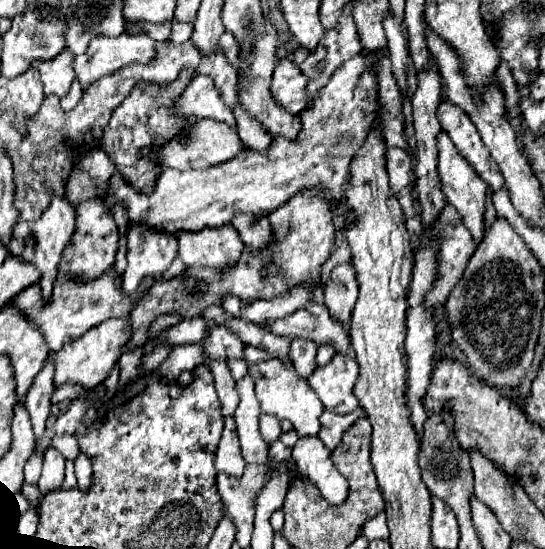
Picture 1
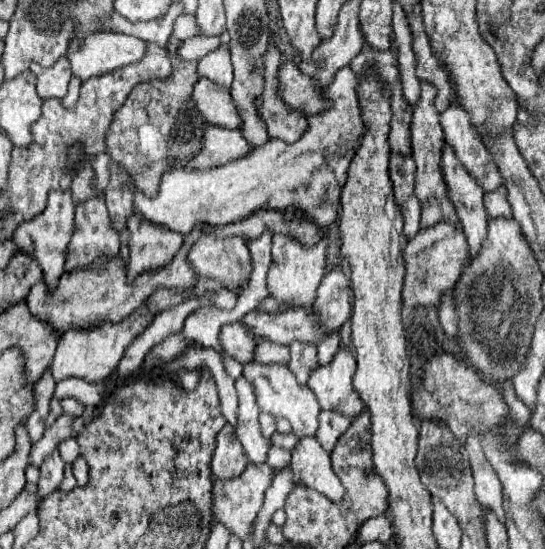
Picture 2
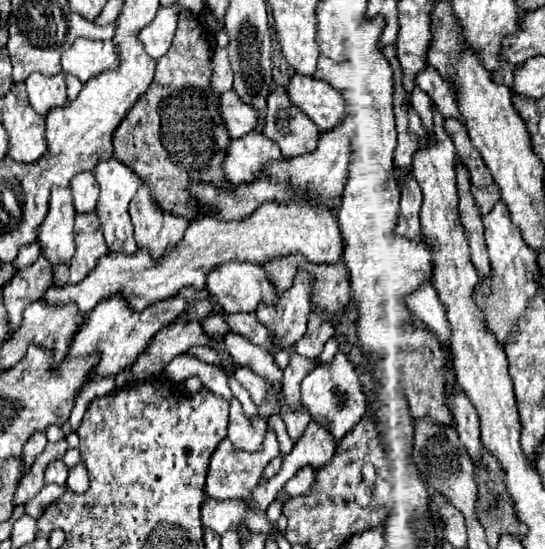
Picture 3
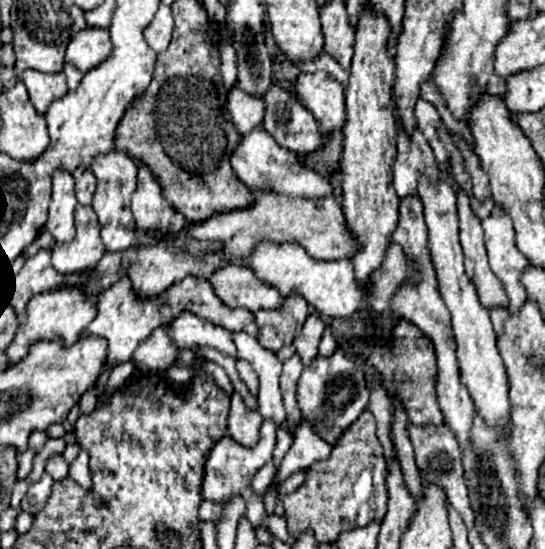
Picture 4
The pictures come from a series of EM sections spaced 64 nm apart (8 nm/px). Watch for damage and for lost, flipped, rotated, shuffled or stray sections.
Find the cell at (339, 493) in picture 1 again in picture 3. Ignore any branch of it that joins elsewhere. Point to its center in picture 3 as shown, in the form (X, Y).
(302, 483)

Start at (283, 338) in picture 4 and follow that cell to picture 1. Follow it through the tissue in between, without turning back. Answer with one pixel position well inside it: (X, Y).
(305, 230)

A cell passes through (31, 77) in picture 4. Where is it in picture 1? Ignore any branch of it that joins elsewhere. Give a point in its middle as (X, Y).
(57, 76)

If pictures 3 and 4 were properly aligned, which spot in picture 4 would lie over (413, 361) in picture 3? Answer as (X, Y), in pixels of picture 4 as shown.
(414, 367)

